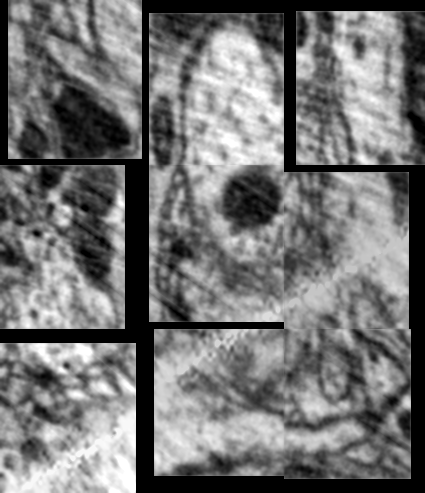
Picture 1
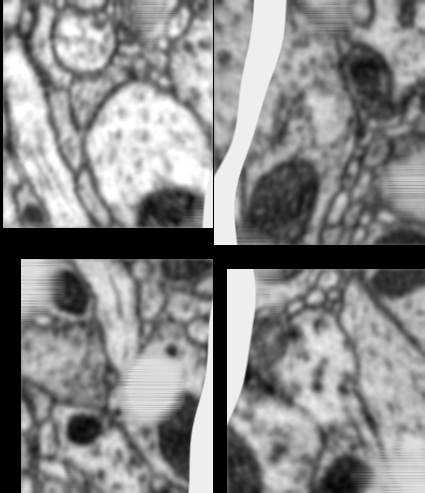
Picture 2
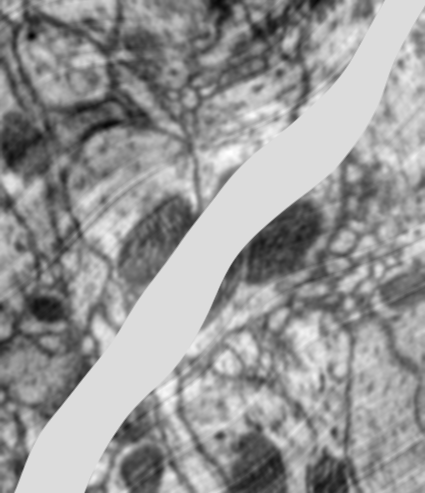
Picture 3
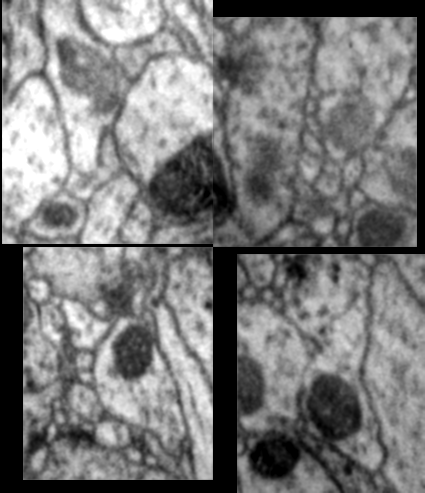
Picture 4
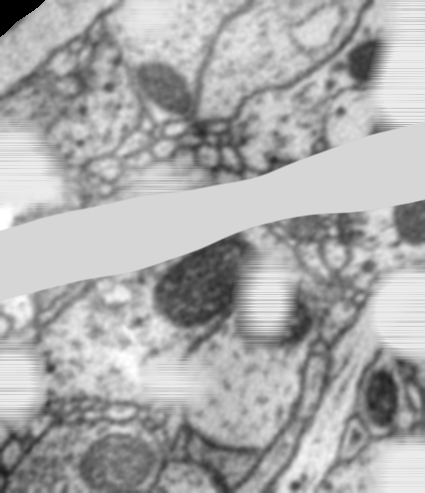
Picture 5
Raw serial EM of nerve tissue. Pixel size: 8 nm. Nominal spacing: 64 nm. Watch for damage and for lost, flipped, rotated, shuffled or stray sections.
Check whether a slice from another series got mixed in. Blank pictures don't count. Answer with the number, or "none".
1

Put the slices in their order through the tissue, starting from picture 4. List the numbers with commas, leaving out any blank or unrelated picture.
4, 3, 5, 2

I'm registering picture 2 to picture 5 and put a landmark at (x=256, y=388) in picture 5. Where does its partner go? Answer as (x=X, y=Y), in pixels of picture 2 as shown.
(x=121, y=160)

